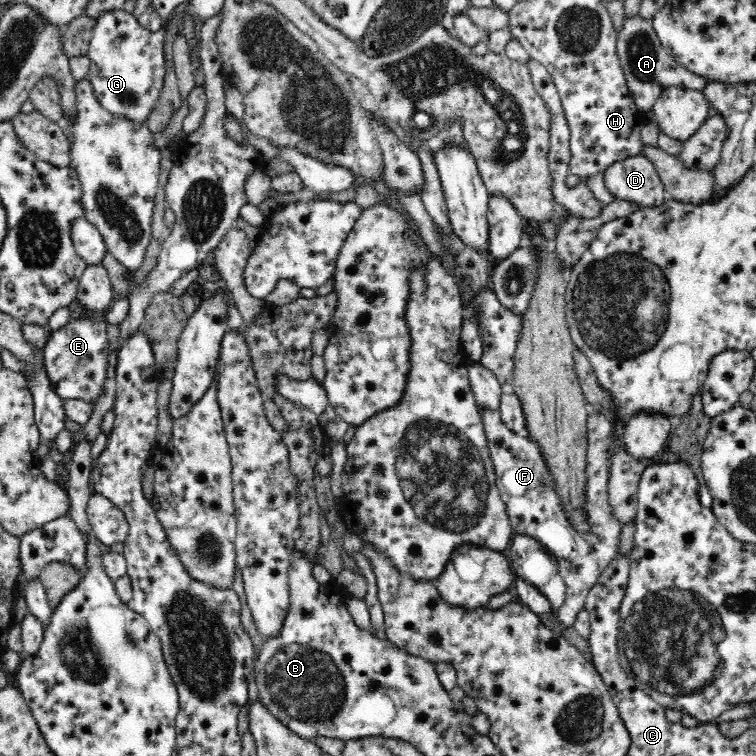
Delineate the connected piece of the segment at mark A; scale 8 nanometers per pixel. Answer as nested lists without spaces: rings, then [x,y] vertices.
[[[638,14],[624,17],[621,27],[617,30],[615,45],[626,82],[639,109],[645,111],[653,109],[656,101],[660,98],[660,94],[672,86],[700,91],[708,82],[705,78],[696,76],[692,71],[672,59],[656,34],[653,21],[646,20]]]

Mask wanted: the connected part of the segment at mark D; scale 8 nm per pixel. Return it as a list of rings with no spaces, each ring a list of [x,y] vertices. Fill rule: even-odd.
[[[643,155],[625,158],[611,165],[604,172],[604,183],[609,192],[617,199],[628,202],[638,202],[645,206],[658,206],[666,199],[665,186],[661,182],[652,162]]]

